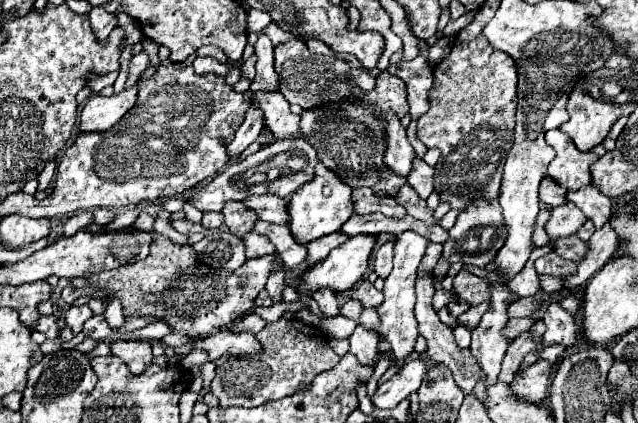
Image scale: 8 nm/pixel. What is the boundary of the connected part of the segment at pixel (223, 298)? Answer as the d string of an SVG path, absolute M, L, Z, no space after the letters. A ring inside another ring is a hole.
M166 237L152 241L150 255L144 261L128 263L116 267L116 271L106 271L90 275L92 287L62 289L62 299L69 305L80 296L108 297L116 295L122 303L124 315L156 315L156 319L166 321L172 331L182 331L186 335L206 337L220 331L240 317L244 317L254 307L254 299L266 287L268 275L278 269L280 259L276 255L264 255L258 259L248 259L238 271L210 271L194 259L190 245L178 247Z

